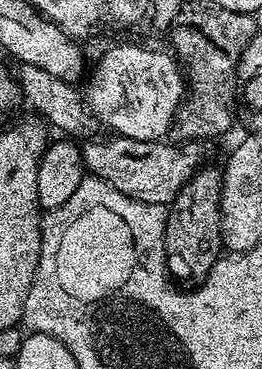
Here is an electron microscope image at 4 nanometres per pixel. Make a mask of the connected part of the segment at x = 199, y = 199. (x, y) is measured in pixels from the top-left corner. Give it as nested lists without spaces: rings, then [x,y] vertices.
[[[206,166],[200,168],[193,175],[193,177],[181,187],[177,197],[173,199],[173,203],[168,205],[167,215],[165,217],[165,255],[167,257],[167,264],[170,269],[178,268],[185,276],[190,276],[191,279],[197,280],[193,282],[203,282],[209,276],[209,272],[217,265],[217,261],[222,259],[223,245],[221,242],[221,177],[223,175],[220,167],[213,168],[214,166]]]

